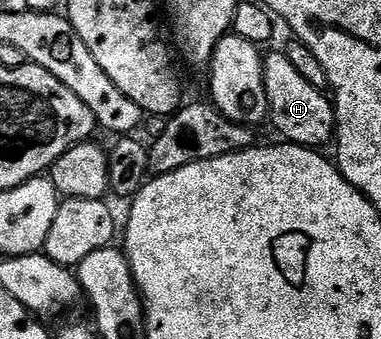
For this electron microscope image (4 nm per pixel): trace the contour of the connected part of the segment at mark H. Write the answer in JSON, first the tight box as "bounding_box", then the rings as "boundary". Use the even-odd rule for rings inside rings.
{"bounding_box":[263,51,335,149],"boundary":[[[275,51],[263,60],[263,81],[267,94],[267,114],[269,123],[288,143],[299,147],[323,149],[332,142],[335,133],[335,109],[332,100],[324,92],[317,90],[297,68],[289,62],[289,57],[282,51]]]}

